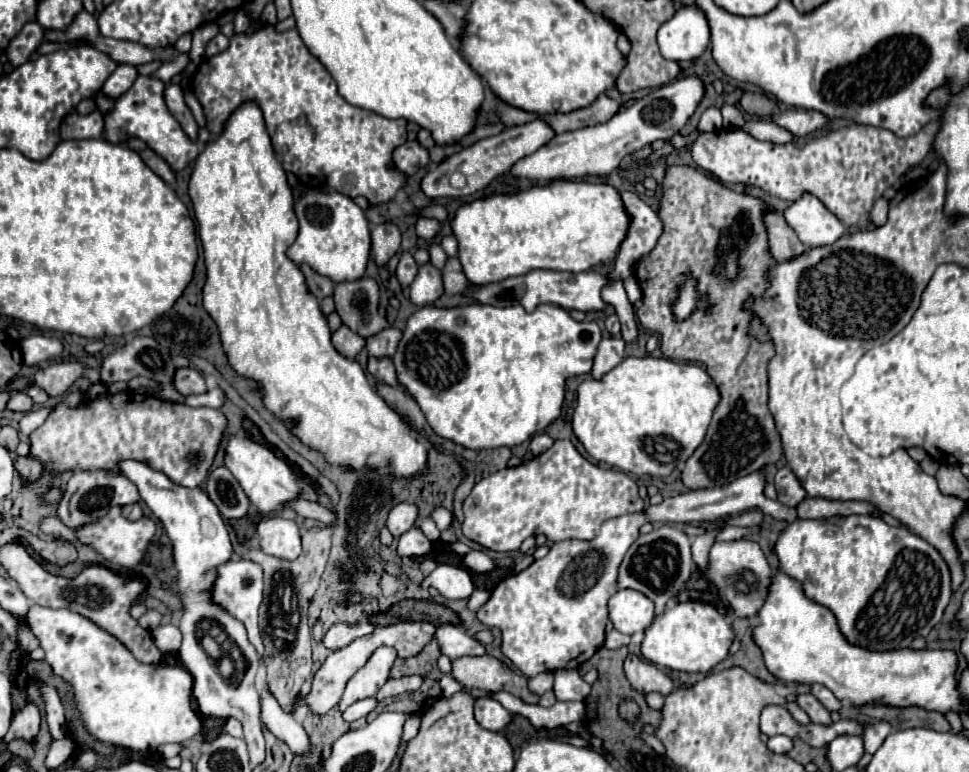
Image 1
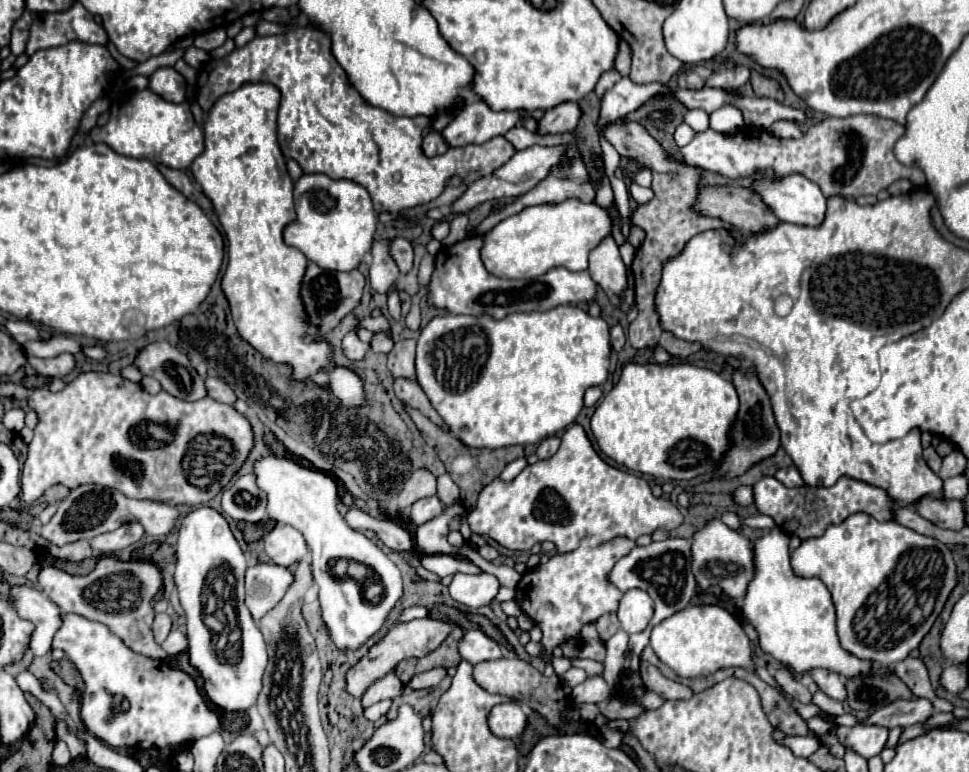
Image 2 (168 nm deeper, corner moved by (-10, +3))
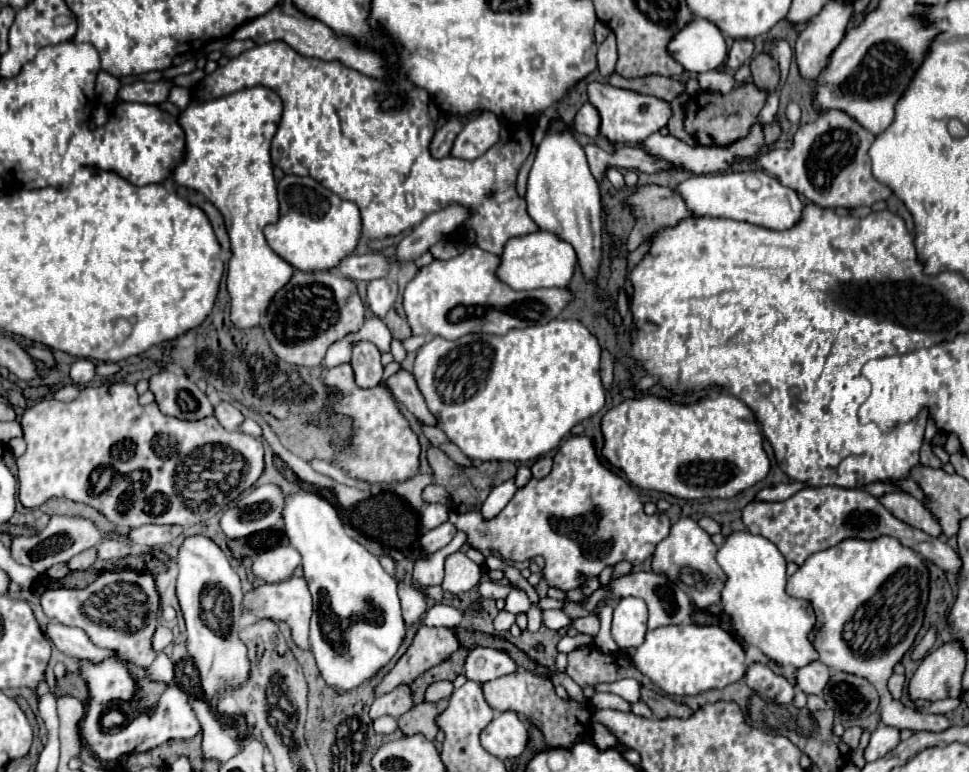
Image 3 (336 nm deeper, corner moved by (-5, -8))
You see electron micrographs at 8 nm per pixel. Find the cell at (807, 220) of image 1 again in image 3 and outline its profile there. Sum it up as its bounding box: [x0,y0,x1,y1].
[678,171,804,231]

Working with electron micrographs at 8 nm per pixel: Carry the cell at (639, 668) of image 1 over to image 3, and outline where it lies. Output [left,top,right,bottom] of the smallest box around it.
[642,687,692,719]

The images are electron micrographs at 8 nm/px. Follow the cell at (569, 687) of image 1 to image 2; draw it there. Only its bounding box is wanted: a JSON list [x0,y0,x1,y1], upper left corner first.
[573,676,611,704]

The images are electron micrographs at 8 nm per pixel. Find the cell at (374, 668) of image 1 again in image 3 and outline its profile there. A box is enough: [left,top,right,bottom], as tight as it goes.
[370,685,412,717]

